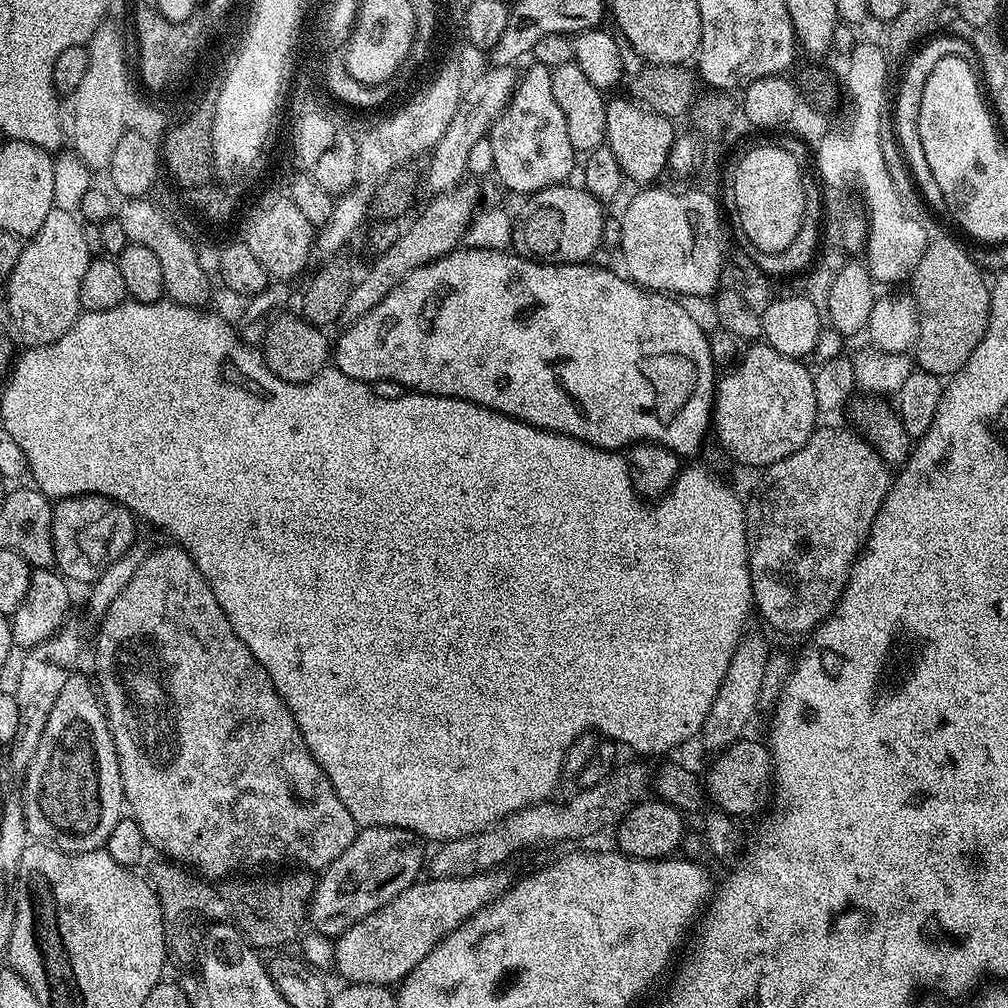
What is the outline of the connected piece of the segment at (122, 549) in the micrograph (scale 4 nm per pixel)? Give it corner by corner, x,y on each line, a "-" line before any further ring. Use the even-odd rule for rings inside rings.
67,496
52,509
52,545
55,567
69,582
91,586
115,559
122,557
138,537
137,517
116,500
105,496

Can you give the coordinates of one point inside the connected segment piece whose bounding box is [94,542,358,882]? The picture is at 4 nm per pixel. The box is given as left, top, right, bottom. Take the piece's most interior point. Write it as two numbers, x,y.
214,769

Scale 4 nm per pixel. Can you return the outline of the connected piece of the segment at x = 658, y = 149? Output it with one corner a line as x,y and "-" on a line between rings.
632,98
609,99
607,106
606,146
618,158
618,166
631,183
633,180
636,186
651,185
669,167
672,144
678,135
677,129
672,129
673,121

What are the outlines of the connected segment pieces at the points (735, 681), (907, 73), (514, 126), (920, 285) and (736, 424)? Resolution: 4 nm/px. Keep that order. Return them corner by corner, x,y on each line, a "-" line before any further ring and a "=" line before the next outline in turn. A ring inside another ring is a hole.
745,635
739,646
734,650
734,658
730,658
730,666
726,666
726,676
722,678
722,686
718,686
718,694
714,694
714,702
710,706
710,714
706,714
706,722
700,727
699,739
704,739
706,747
712,754
719,754
728,749
735,740
741,739
756,712
756,707
762,704
762,682
766,674
770,647
760,636
=
944,34
937,40
930,41
929,44
923,44
921,43
911,53
911,56
913,55
912,61
904,68
904,77
900,80
900,89
897,92
895,89
894,92
894,108
896,104
894,135
896,143
900,146
900,152
904,156
904,162
908,166
912,183
917,193
922,197
923,203
940,210
944,208
944,199
942,198
942,190
938,190
938,182
934,182
934,174
930,174
930,165
926,163
926,154
922,151
922,138
918,134
918,110
922,102
922,90
926,90
926,78
930,76
930,70
934,70
934,66
938,66
938,62
942,62
942,58
961,55
962,41
959,36
=
533,63
528,73
519,77
516,88
502,114
492,123
486,139
492,151
492,172
504,188
512,192
531,194
544,188
555,188
569,178
572,167
577,167
578,153
570,146
566,118
554,99
550,87
552,69
=
936,238
929,239
926,250
922,254
922,262
918,262
918,266
912,271
910,277
910,285
912,284
912,289
910,289
910,295
913,300
916,301
916,310
920,318
920,331
916,333
916,342
914,345
914,361
915,367
924,372
930,373
939,378
948,378
955,374
958,369
964,365
965,362
970,358
970,354
974,354
974,346
978,346
978,342
982,342
982,338
986,334
988,329
988,319
990,318
990,294
988,289
990,287
989,281
984,280
984,276
980,273
980,268
975,264
974,261
968,257
968,252
959,244
956,240
936,240
=
752,342
745,348
735,367
717,379
710,428
738,463
763,470
802,450
816,431
814,382
807,363
797,357
782,354
766,342

